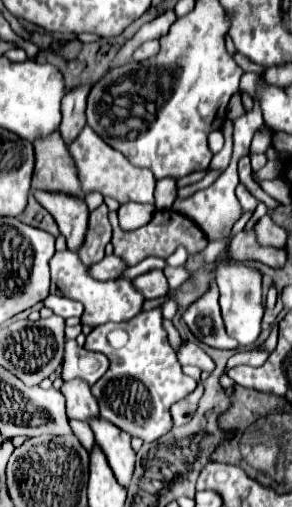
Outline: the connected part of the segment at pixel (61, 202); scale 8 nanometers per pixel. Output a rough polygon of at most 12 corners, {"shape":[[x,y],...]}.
{"shape":[[39,193],[71,251],[85,243],[89,209],[63,193]]}

